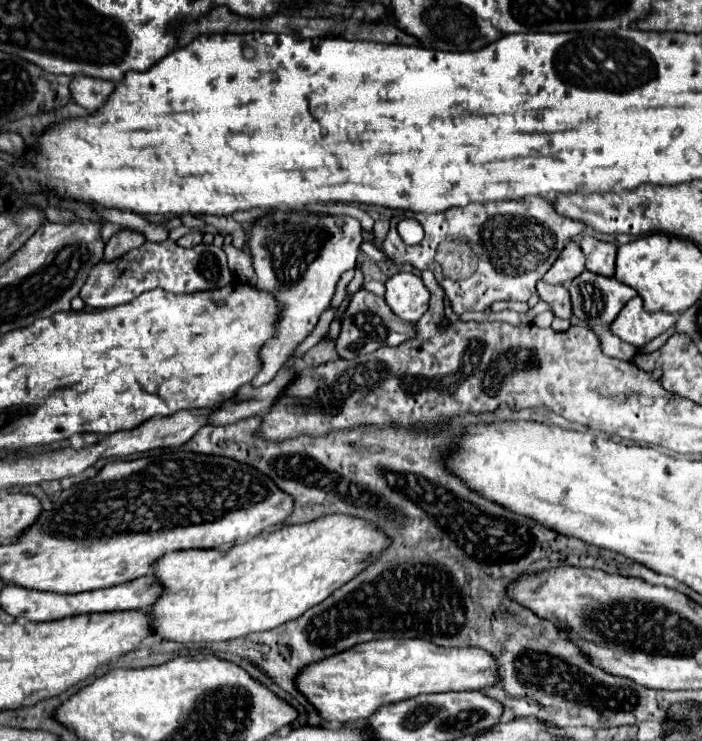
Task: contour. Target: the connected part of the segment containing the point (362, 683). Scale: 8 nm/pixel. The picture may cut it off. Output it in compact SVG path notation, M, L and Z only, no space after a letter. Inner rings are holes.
M384 639L384 641L366 641L346 649L344 653L336 653L324 661L306 665L296 675L296 689L314 705L318 715L324 721L352 723L366 721L380 705L398 703L404 699L412 699L422 693L442 693L442 691L462 691L462 689L486 689L496 683L498 667L490 653L482 649L444 649L424 639Z

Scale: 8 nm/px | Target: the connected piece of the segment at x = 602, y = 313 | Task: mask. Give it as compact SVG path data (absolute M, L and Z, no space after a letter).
M592 271L580 273L568 285L572 311L580 321L586 321L590 327L602 325L608 327L620 309L638 295L632 287L620 283L616 277L596 275Z

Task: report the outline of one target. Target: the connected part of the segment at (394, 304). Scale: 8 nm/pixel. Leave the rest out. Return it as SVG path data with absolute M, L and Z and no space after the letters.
M396 273L386 279L386 303L404 321L416 323L426 311L430 301L430 291L422 283L420 275Z

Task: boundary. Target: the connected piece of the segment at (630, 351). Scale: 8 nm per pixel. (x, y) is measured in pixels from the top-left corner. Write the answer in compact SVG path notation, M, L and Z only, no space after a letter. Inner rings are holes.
M610 329L598 331L596 335L598 335L598 339L600 339L600 347L602 347L602 353L604 353L604 355L616 357L616 359L622 359L622 361L628 361L630 357L636 355L636 347L632 347L630 343L620 341Z

